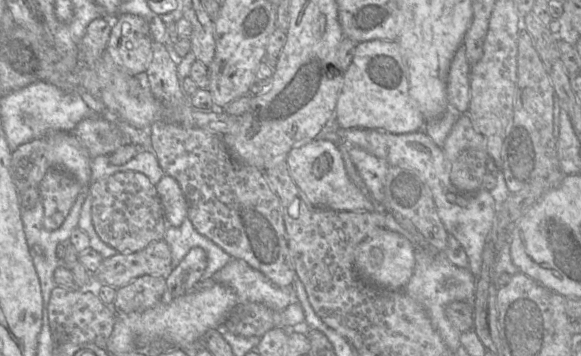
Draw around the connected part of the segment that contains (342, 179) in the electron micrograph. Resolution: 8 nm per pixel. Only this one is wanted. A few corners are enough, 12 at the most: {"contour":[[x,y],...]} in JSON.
{"contour":[[314,139],[286,158],[311,205],[376,209],[349,178],[332,141]]}

